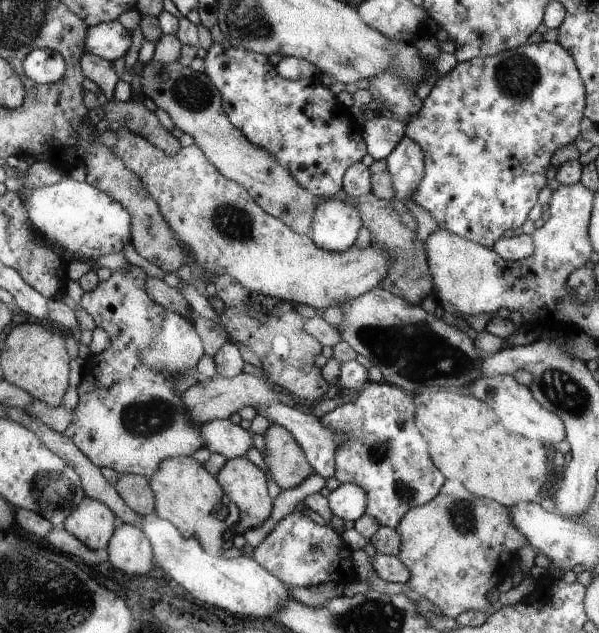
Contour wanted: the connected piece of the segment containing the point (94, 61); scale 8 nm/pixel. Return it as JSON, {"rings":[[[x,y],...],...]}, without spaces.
{"rings":[[[84,52],[81,56],[82,74],[89,75],[93,81],[107,97],[107,102],[115,102],[115,91],[117,84],[120,83],[119,76],[114,70],[114,64],[93,56],[89,52]]]}

